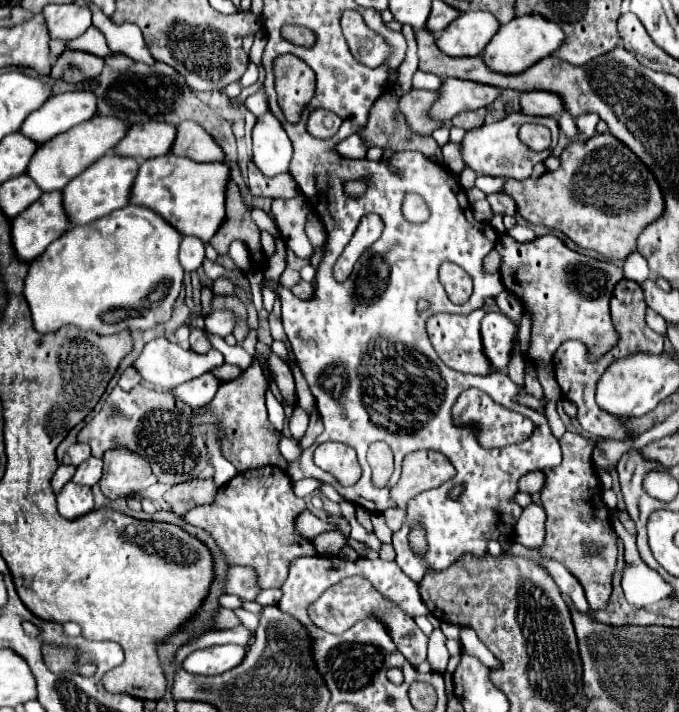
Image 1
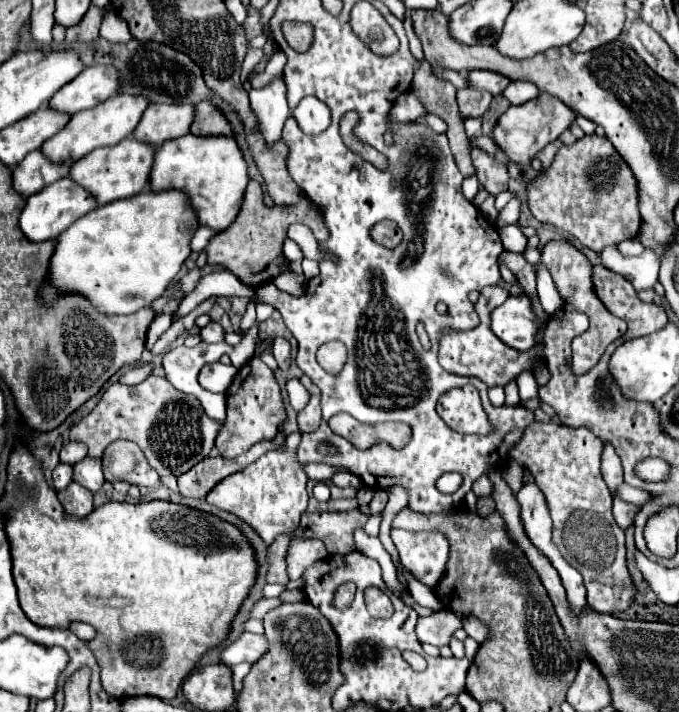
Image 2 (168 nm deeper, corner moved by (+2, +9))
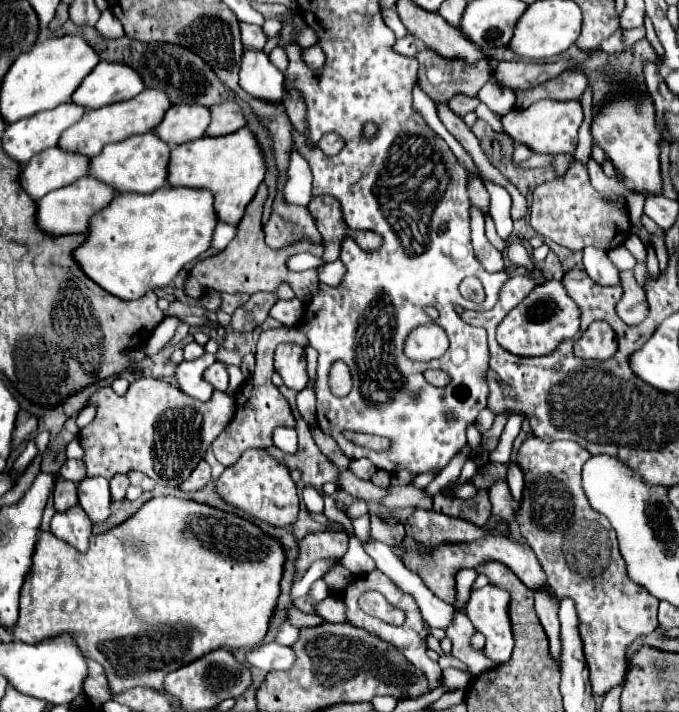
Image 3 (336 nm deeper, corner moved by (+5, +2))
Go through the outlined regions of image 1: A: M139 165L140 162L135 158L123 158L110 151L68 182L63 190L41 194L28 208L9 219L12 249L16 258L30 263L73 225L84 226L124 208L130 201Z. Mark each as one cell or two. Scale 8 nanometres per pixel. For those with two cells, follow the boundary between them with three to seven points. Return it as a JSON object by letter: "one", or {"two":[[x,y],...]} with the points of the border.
{"A":{"two":[[61,191],[61,206],[72,225]]}}

